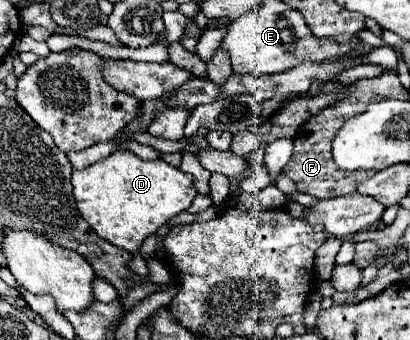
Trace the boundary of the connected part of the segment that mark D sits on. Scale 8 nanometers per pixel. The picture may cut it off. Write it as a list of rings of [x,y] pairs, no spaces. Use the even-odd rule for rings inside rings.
[[[115,151],[83,171],[73,171],[73,195],[81,217],[91,225],[91,229],[111,245],[133,253],[129,268],[146,277],[148,266],[139,254],[141,243],[169,219],[185,211],[195,199],[197,189],[189,175],[163,159],[143,161],[133,153]]]

